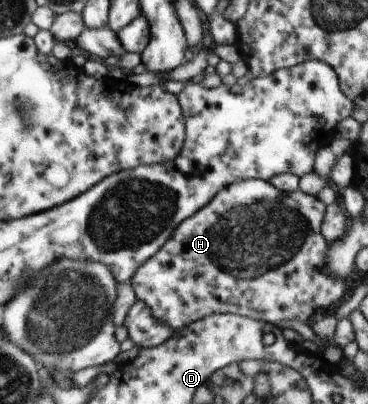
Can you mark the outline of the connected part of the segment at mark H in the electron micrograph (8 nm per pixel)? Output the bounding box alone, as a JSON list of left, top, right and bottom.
[130,179,345,331]

